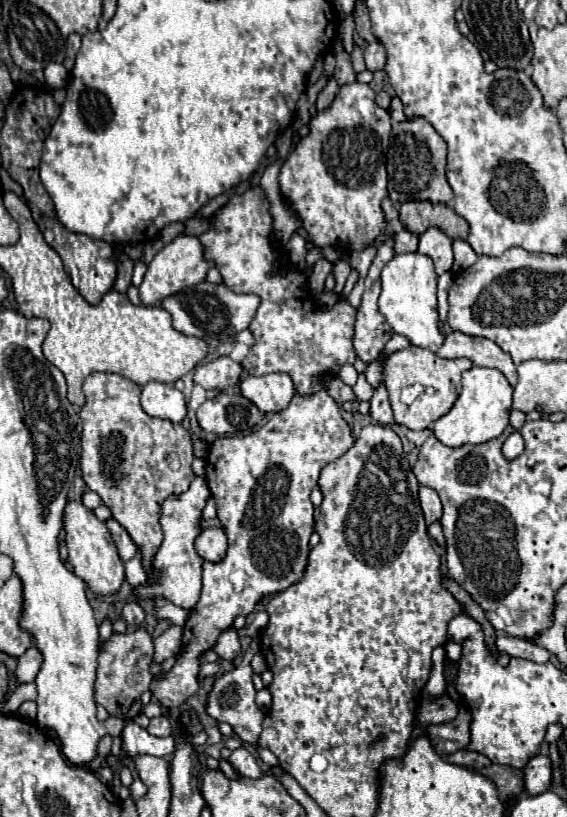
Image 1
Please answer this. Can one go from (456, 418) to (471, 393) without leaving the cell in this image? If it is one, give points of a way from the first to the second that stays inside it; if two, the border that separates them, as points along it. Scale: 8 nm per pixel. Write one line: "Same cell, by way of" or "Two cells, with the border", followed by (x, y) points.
Same cell, by way of (459, 407)

